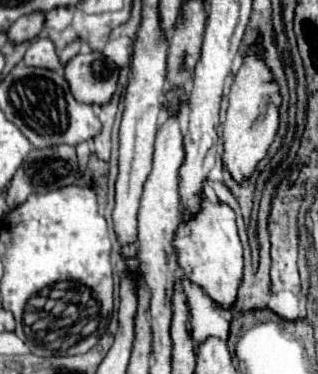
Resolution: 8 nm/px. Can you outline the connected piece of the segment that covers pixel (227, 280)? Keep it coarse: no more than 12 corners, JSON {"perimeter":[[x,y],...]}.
{"perimeter":[[209,202],[179,222],[177,262],[231,308],[243,278],[235,212]]}

